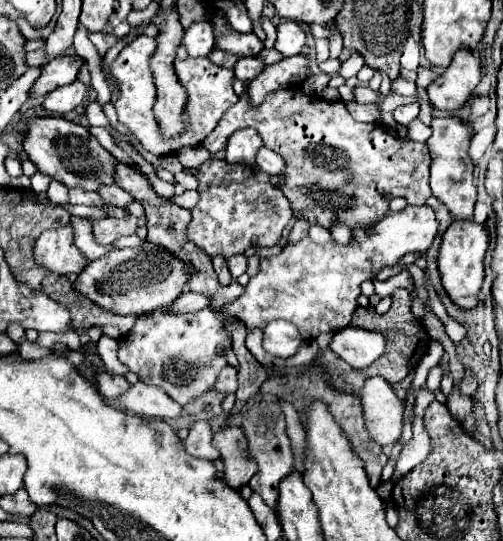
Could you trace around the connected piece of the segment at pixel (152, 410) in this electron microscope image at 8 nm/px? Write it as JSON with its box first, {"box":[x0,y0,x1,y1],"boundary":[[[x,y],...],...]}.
{"box":[118,382,184,418],"boundary":[[[138,382],[124,392],[118,398],[118,406],[144,418],[178,418],[184,414],[182,406],[164,394],[164,390],[144,382]]]}

